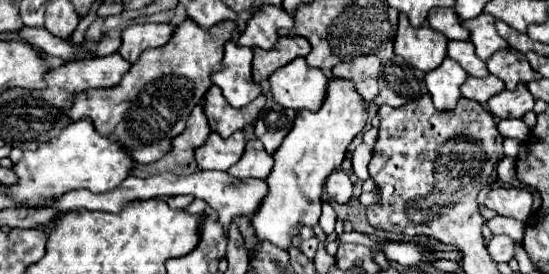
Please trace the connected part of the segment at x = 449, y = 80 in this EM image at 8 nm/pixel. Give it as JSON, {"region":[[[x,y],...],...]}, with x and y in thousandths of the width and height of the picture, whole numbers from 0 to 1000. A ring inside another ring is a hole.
{"region":[[[811,215],[796,252],[774,274],[778,325],[789,354],[789,383],[796,405],[821,405],[840,361],[836,318],[851,288],[851,266],[825,215]]]}

